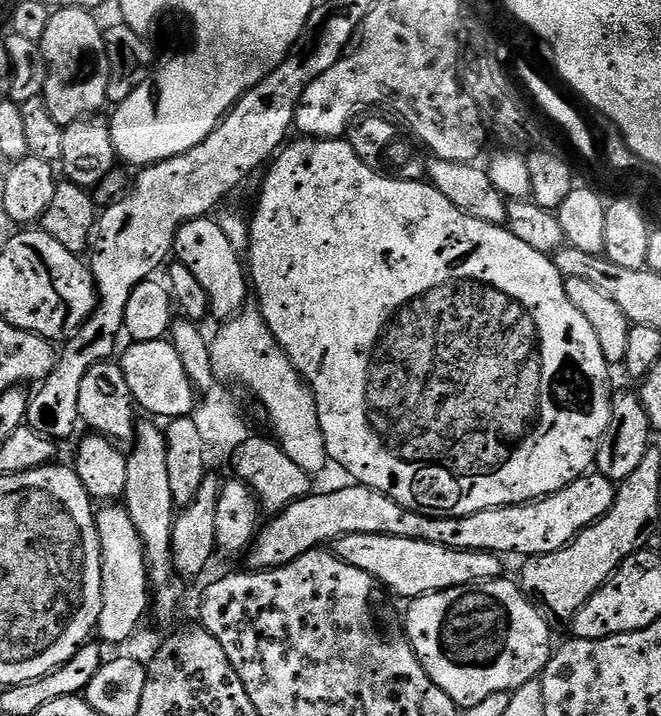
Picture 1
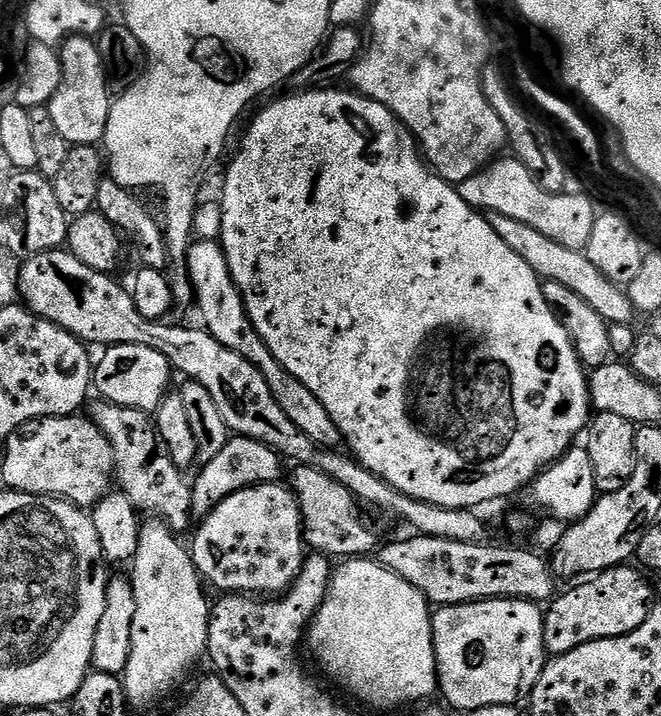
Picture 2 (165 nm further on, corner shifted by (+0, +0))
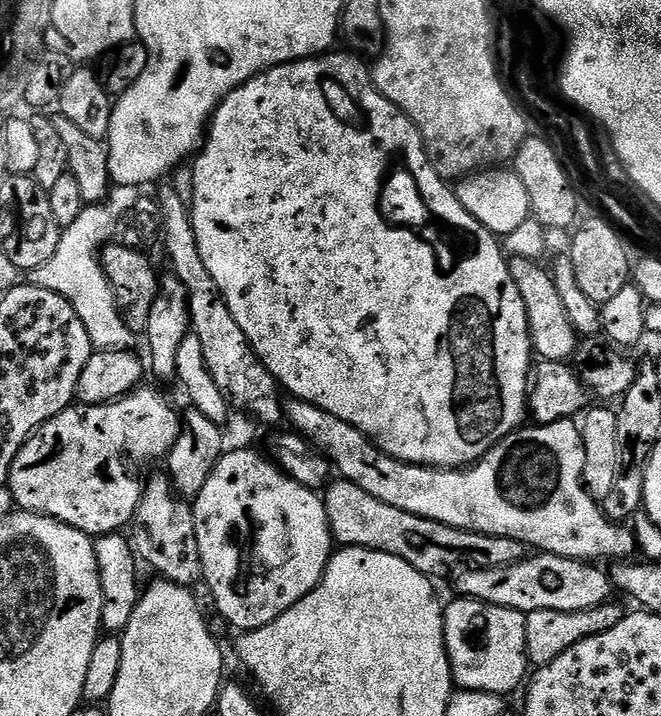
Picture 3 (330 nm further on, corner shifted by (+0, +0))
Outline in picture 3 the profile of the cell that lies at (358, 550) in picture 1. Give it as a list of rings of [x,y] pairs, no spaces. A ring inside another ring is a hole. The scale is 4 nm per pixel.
[[[532,554],[516,564],[501,568],[481,572],[461,571],[455,577],[455,595],[465,600],[481,600],[484,604],[499,608],[513,608],[525,614],[534,610],[581,612],[607,604],[613,599],[612,577],[600,568],[603,567],[583,560]]]

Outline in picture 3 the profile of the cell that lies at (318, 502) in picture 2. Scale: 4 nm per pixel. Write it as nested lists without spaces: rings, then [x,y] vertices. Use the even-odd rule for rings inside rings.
[[[343,478],[333,479],[322,499],[326,506],[326,518],[330,522],[332,538],[337,545],[394,554],[410,562],[414,570],[429,578],[448,575],[451,577],[461,570],[481,572],[501,568],[507,564],[516,564],[526,556],[525,545],[519,544],[514,538],[467,532],[427,520],[418,514],[410,514],[406,510],[398,510],[394,506],[386,506],[386,502],[370,498],[366,490],[361,490],[354,486],[354,482]]]

